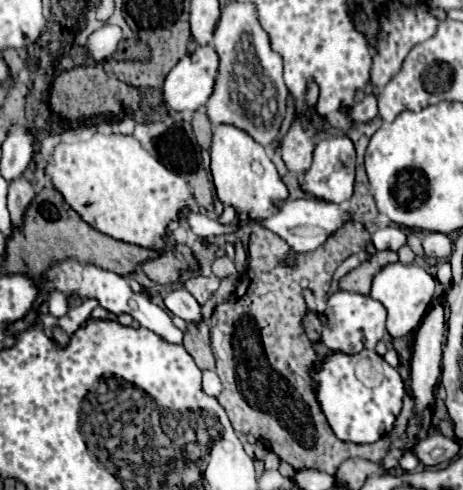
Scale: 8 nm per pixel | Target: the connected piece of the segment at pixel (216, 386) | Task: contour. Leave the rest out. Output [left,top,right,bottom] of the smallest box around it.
[202,371,222,397]

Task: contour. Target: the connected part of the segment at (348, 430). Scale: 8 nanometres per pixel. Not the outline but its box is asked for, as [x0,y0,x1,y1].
[314,353,406,443]

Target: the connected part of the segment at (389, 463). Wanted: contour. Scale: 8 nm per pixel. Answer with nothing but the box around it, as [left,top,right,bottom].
[382,449,406,469]

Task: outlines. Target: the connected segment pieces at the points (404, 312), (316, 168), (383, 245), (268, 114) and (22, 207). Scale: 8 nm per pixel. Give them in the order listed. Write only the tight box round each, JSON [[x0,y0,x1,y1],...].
[[370,263,436,337],[300,137,356,203],[372,227,406,251],[204,1,288,147],[8,179,34,229]]

